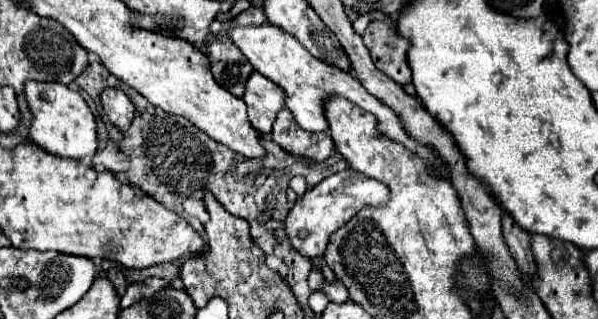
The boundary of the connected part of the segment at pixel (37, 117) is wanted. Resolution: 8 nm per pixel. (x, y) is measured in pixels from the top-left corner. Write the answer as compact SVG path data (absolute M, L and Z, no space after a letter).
M30 81L24 87L24 97L26 97L26 103L32 113L28 137L38 147L42 147L44 151L50 151L52 155L68 157L68 159L92 157L96 153L98 141L96 141L94 115L78 91L74 91L62 83Z

